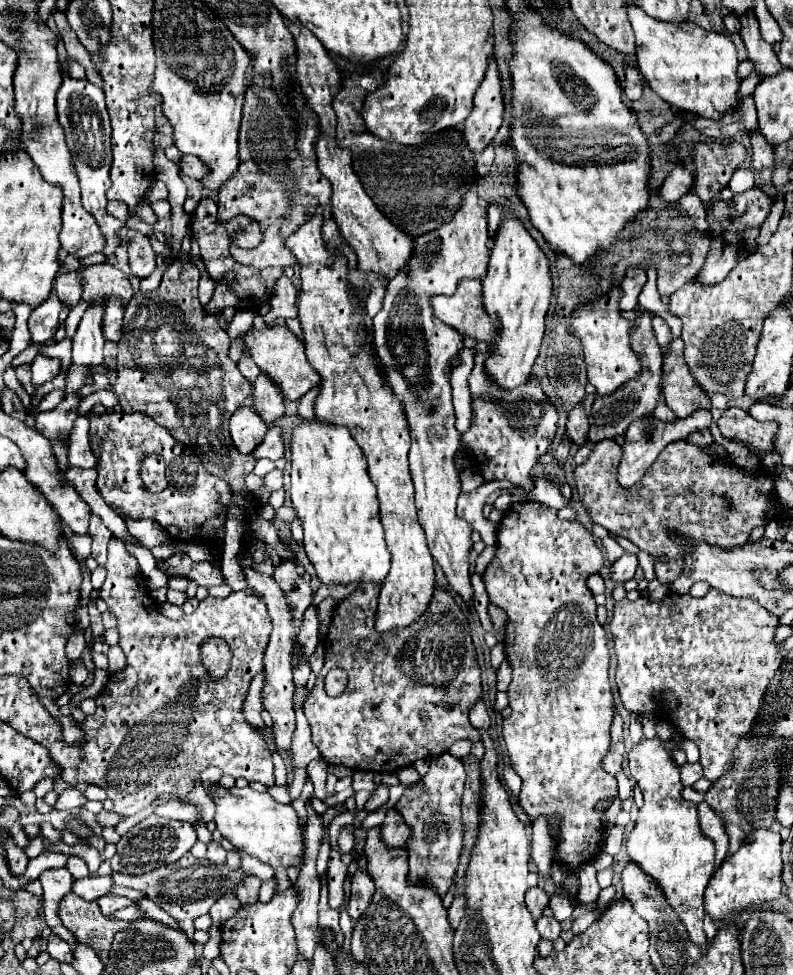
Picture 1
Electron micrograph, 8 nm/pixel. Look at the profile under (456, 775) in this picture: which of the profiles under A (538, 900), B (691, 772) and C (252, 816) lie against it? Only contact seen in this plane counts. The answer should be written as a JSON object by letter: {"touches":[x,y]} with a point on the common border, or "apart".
{"A":"apart","B":"apart","C":"apart"}

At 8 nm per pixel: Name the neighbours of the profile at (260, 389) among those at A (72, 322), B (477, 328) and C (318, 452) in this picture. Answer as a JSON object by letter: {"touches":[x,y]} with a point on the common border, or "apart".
{"A":"apart","B":"apart","C":"apart"}

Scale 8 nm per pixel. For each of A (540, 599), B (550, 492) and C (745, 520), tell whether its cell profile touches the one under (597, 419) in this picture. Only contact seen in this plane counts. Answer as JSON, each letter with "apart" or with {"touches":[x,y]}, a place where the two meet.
{"A":"apart","B":"apart","C":{"touches":[602,439]}}

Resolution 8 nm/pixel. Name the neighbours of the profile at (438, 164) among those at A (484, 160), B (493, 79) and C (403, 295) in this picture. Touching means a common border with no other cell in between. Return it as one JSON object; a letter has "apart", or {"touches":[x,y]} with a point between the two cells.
{"A":{"touches":[474,168]},"B":{"touches":[464,145]},"C":{"touches":[451,216]}}

